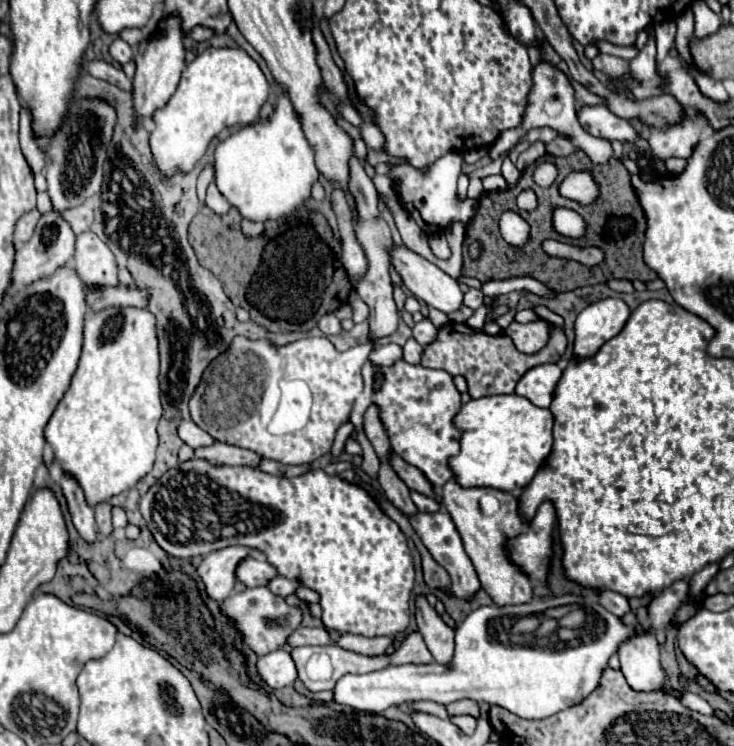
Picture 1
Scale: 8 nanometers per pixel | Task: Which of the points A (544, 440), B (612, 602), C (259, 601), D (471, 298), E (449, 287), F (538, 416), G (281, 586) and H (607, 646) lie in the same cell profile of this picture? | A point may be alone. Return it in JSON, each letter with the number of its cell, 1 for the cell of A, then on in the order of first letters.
{"A":1,"B":2,"C":3,"D":4,"E":5,"F":1,"G":6,"H":7}

